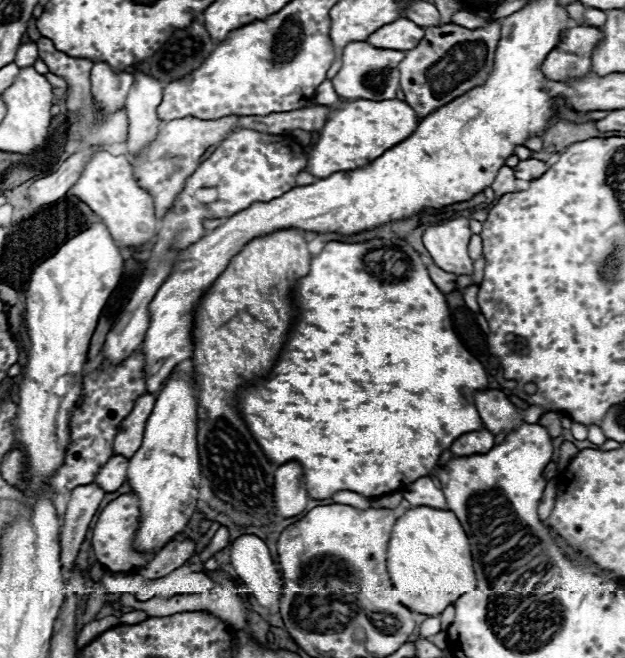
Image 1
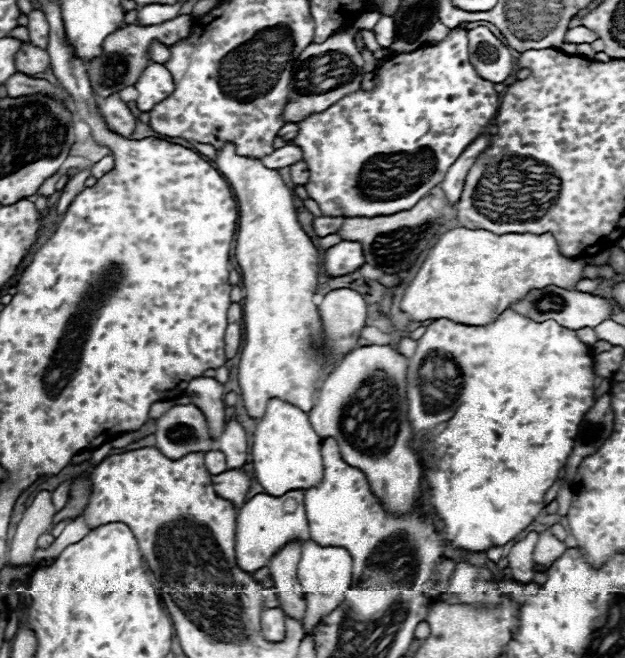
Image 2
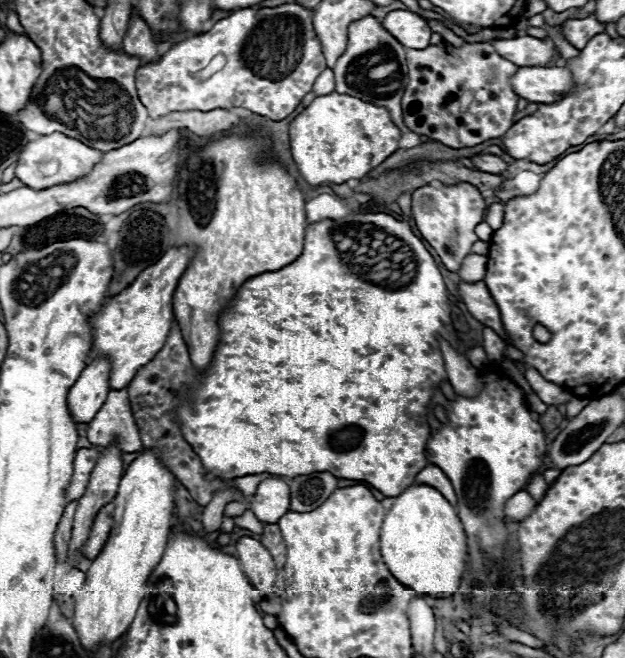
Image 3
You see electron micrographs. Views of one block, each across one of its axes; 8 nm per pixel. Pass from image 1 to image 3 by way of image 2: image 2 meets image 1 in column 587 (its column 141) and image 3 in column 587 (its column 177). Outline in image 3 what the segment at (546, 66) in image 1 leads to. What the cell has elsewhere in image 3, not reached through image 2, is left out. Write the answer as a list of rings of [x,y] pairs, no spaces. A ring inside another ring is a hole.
[[[588,16],[582,20],[566,20],[560,24],[560,32],[574,48],[582,50],[590,38],[594,38],[598,32],[604,32],[604,26],[594,16]]]

